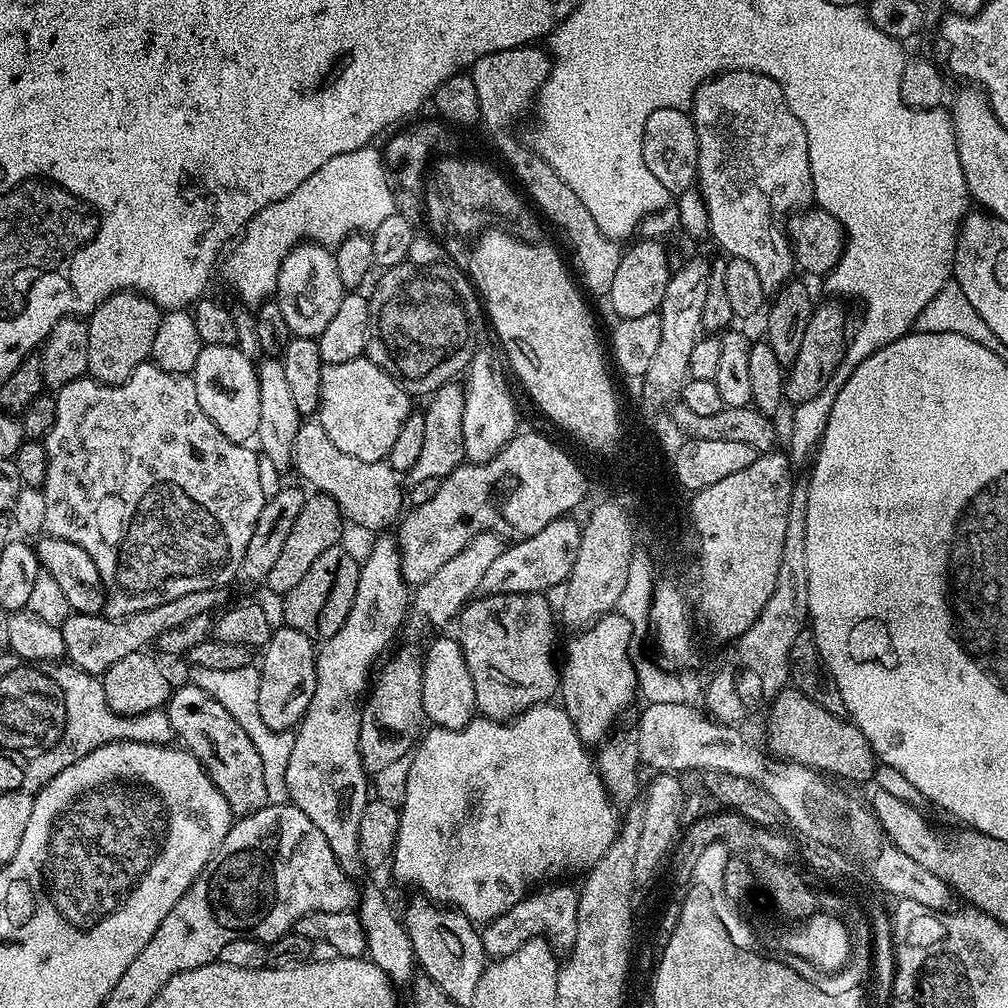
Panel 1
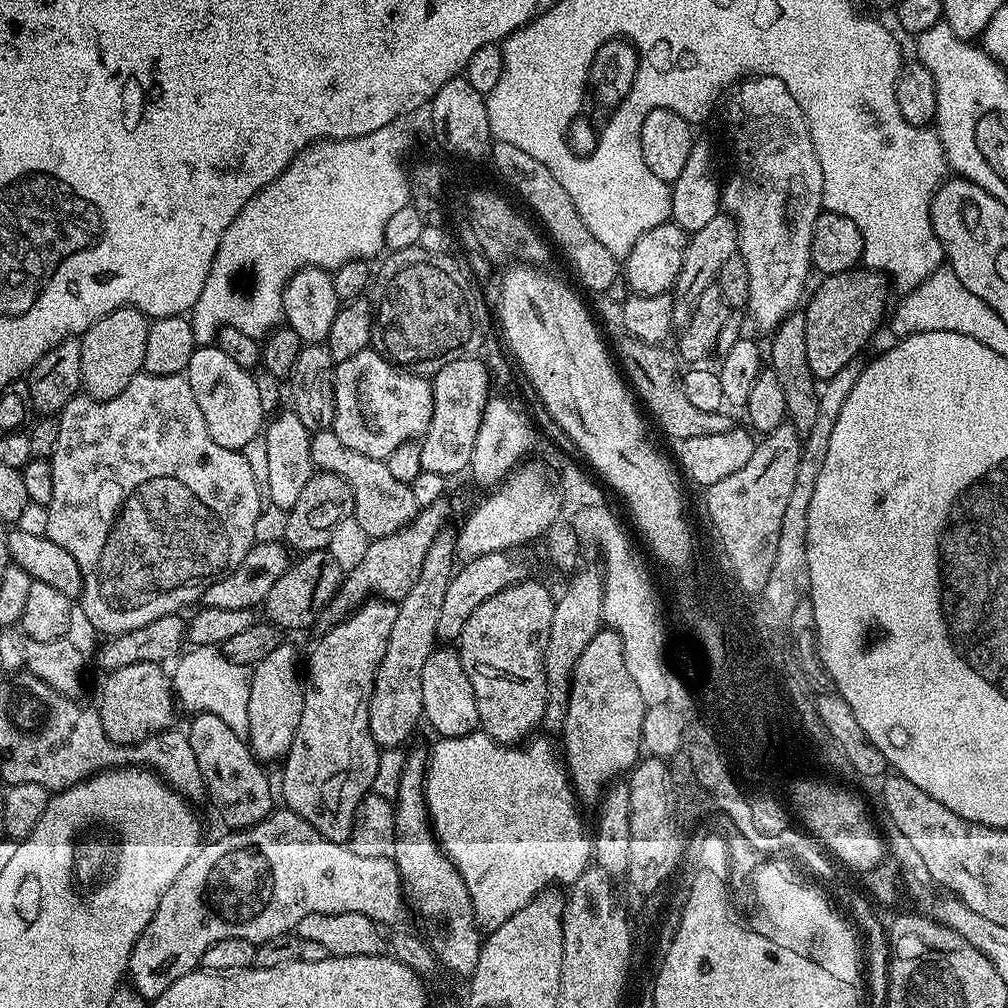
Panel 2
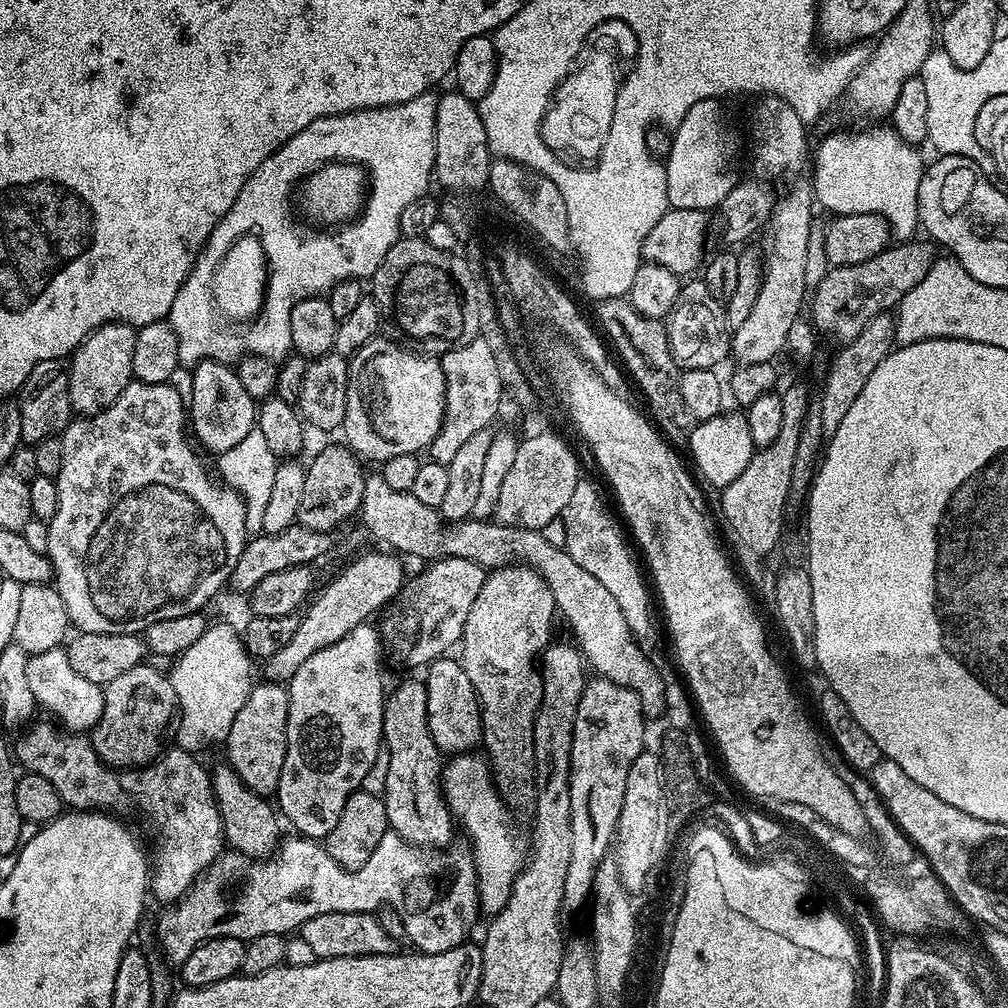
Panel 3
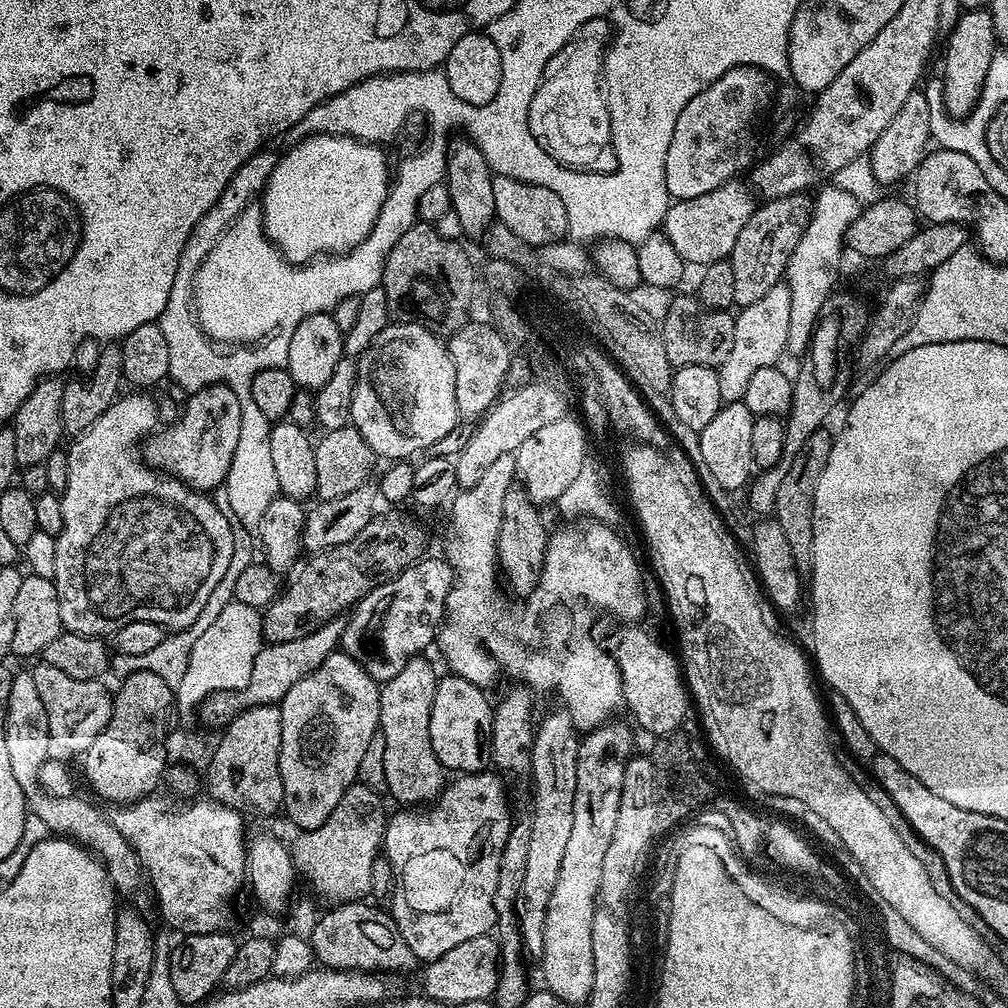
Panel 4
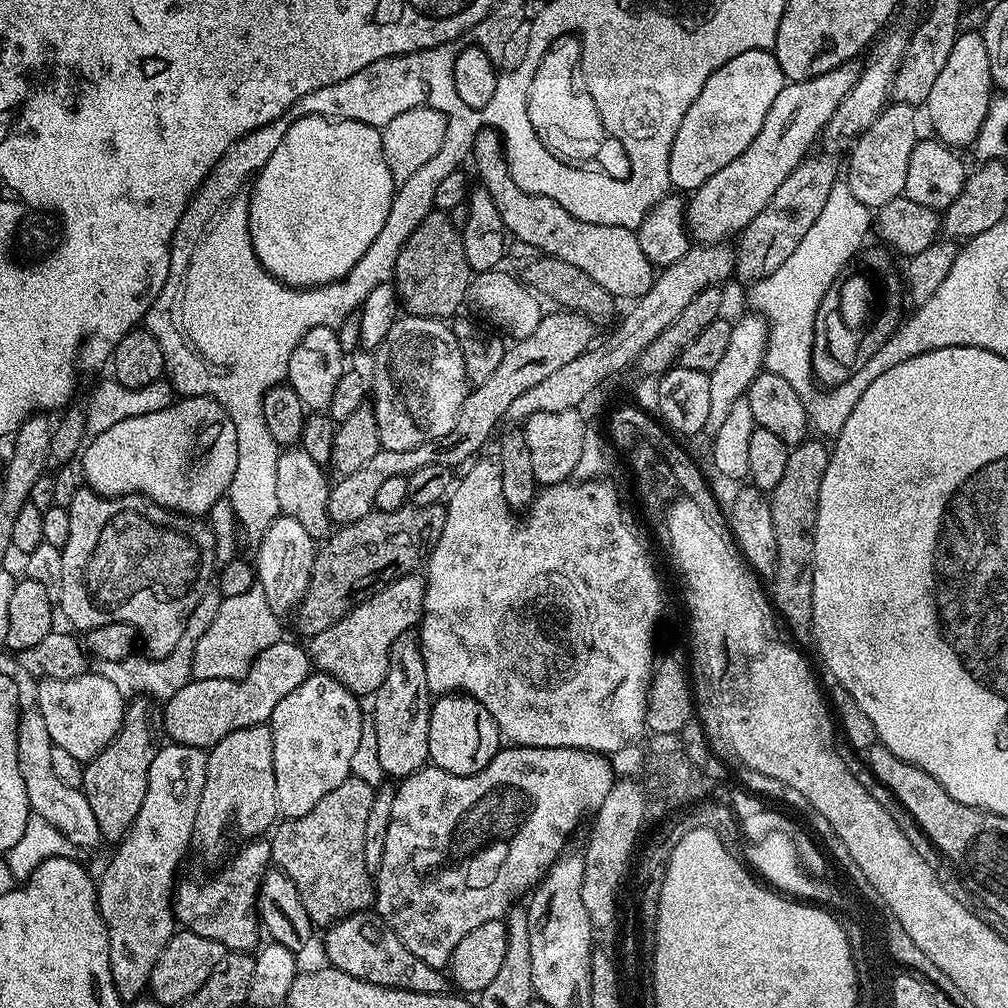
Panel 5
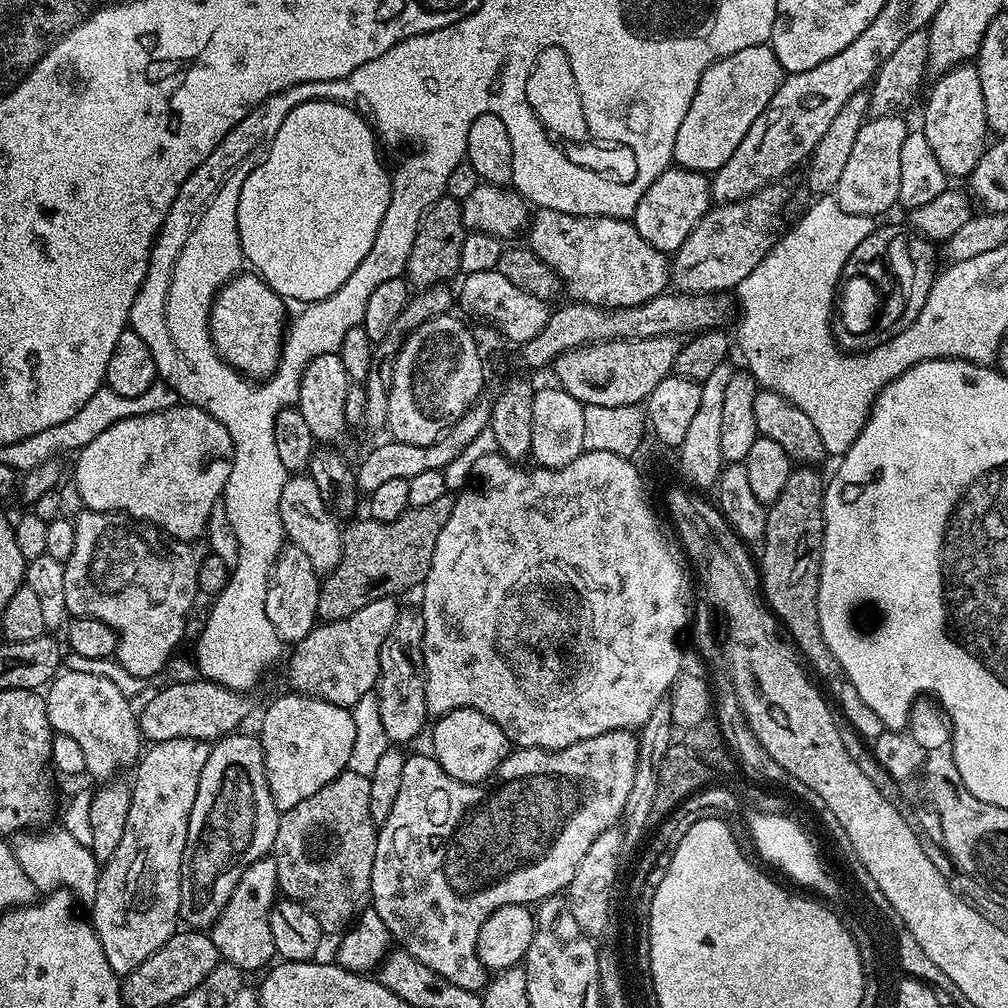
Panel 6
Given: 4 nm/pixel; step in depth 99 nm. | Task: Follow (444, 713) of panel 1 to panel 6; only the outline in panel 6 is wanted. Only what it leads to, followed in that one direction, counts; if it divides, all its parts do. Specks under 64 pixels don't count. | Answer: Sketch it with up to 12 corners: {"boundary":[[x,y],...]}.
{"boundary":[[473,708],[437,716],[431,755],[446,775],[483,785],[510,751]]}

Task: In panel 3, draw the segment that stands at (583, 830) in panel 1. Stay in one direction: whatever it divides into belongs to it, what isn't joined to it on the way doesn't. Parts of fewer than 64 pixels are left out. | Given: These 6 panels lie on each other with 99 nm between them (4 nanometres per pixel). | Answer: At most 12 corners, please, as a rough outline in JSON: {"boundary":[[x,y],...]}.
{"boundary":[[485,757],[443,765],[444,801],[472,843],[480,907],[498,915],[526,865]]}

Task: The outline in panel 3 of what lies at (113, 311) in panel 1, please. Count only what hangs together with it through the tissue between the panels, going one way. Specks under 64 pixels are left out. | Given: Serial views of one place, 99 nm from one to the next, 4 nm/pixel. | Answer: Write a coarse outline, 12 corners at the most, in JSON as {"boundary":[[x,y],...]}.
{"boundary":[[104,324],[72,353],[70,406],[97,416],[134,377],[131,324]]}

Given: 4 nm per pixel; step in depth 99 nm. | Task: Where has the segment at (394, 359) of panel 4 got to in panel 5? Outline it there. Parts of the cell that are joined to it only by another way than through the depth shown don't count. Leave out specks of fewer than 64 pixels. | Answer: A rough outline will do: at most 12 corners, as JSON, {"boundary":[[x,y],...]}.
{"boundary":[[401,315],[374,349],[380,447],[450,434],[469,391],[440,318]]}

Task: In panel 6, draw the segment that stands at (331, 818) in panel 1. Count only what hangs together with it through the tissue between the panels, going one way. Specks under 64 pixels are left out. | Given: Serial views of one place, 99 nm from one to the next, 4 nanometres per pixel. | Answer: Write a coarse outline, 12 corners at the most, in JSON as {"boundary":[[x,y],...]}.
{"boundary":[[287,695],[258,729],[281,814],[338,778],[349,709]]}

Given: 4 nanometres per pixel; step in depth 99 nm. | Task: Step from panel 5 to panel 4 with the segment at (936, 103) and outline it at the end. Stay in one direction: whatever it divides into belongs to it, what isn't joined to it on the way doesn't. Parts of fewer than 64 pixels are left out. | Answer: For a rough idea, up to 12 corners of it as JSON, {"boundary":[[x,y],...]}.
{"boundary":[[961,11],[944,48],[944,111],[980,100],[998,51],[991,11]]}

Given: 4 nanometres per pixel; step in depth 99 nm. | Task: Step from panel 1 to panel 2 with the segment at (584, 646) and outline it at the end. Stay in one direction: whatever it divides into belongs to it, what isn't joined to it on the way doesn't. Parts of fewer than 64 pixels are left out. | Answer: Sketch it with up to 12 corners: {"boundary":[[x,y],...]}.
{"boundary":[[601,627],[572,671],[562,759],[576,799],[642,756],[646,705]]}

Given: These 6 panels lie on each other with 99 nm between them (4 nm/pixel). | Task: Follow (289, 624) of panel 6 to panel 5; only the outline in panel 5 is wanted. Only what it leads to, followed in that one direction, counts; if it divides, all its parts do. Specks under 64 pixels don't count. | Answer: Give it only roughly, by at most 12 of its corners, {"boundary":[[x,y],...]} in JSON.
{"boundary":[[279,515],[258,537],[256,584],[278,617],[310,586],[317,541]]}

